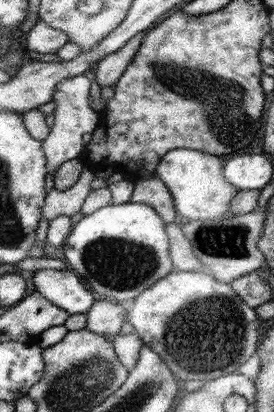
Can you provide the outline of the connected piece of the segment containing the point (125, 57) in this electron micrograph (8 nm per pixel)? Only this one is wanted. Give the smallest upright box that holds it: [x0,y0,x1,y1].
[94,30,148,88]

